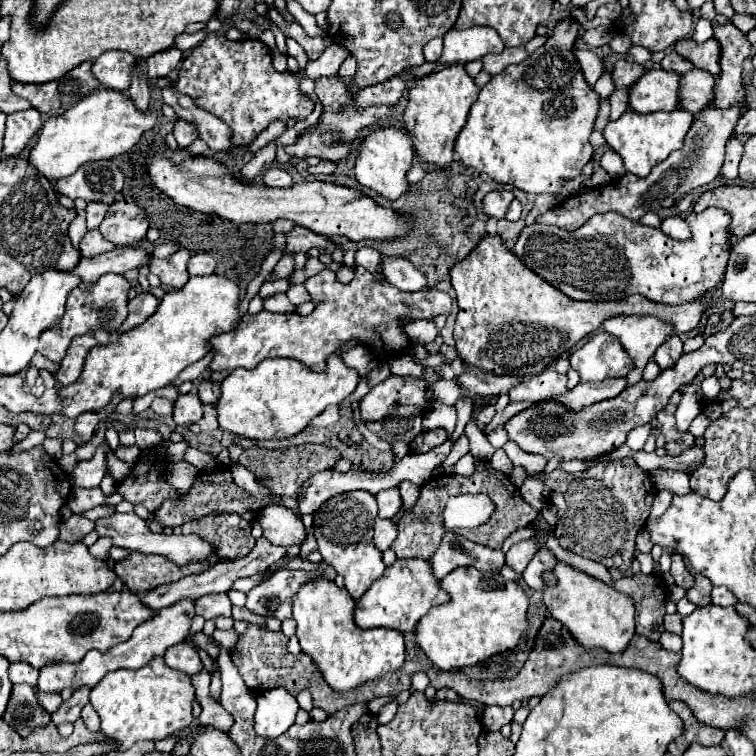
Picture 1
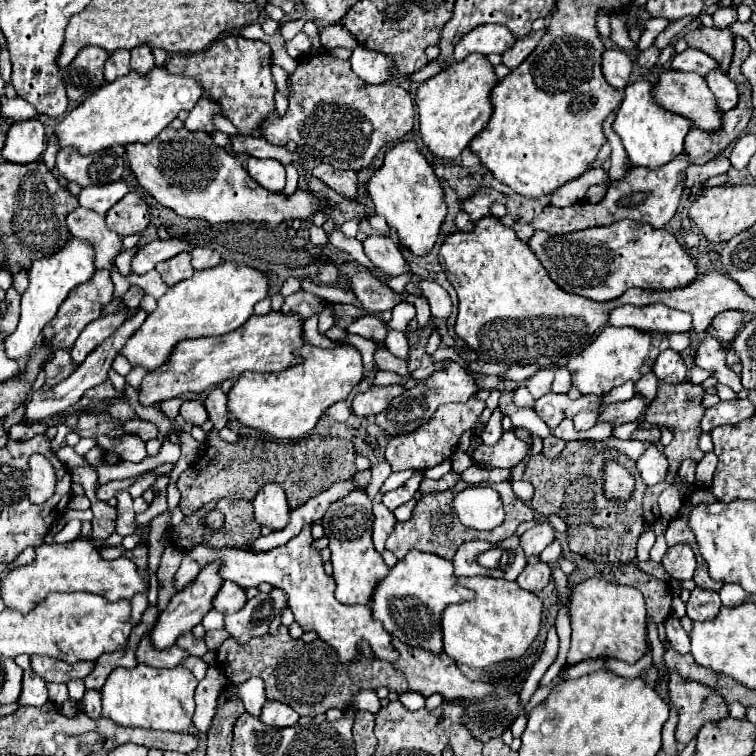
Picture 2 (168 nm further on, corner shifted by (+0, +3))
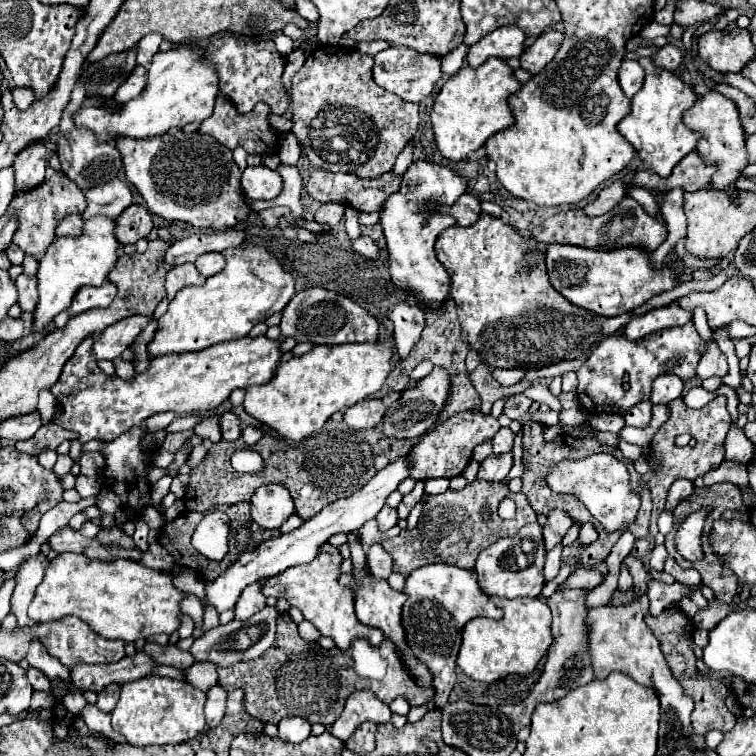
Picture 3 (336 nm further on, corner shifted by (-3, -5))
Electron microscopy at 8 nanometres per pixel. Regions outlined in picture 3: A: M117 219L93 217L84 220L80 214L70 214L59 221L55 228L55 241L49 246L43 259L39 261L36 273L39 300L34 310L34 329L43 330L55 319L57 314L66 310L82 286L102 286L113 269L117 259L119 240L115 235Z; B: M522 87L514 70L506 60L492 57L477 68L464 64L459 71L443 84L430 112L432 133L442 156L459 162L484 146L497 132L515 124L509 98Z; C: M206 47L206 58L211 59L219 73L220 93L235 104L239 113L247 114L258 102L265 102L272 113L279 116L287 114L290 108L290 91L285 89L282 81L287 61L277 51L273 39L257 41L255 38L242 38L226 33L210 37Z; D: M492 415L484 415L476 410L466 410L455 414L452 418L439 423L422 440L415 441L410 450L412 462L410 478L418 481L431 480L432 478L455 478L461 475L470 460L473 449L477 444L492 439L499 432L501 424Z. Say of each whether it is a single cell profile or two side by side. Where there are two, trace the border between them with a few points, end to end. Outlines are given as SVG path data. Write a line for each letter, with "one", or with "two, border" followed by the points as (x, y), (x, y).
A: two, border (84, 220), (81, 232), (78, 235), (56, 237)
B: one
C: one
D: one

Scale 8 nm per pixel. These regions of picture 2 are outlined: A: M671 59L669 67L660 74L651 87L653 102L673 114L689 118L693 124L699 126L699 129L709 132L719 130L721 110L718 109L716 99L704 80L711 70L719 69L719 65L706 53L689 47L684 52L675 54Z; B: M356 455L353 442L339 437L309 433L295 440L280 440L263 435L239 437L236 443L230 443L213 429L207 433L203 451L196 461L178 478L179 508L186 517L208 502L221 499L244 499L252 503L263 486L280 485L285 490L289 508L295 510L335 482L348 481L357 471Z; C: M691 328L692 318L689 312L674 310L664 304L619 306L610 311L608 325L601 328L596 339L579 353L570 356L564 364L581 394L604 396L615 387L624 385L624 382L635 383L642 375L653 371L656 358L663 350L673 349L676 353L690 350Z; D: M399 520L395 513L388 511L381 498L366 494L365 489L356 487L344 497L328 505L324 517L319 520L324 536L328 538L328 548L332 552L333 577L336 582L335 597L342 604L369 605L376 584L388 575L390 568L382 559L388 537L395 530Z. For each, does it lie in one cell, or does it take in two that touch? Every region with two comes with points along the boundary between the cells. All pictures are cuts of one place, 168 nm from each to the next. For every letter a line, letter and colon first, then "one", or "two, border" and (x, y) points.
A: two, border (669, 67), (698, 73), (703, 77)
B: one
C: two, border (608, 325), (631, 326), (642, 331), (658, 333), (688, 332)
D: two, border (380, 501), (376, 502), (372, 507), (371, 530), (372, 544), (380, 553)

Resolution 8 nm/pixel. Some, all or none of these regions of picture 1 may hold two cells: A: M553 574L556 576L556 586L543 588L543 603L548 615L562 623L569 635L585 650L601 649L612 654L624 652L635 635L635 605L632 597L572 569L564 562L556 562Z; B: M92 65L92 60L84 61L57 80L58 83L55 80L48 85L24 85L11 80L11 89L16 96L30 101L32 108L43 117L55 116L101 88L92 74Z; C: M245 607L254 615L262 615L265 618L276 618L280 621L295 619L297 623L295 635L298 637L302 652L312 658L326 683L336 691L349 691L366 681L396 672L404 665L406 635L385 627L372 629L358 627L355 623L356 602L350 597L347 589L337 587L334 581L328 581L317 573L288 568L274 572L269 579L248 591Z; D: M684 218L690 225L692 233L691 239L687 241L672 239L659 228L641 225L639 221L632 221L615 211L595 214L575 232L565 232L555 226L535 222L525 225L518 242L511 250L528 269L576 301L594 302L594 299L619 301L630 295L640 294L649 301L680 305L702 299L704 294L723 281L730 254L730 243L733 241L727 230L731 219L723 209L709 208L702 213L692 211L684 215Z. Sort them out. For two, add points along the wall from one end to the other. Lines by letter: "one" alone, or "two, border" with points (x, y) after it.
A: one
B: two, border (58, 83), (57, 88), (62, 110)
C: two, border (318, 576), (307, 580), (291, 597), (290, 611), (293, 617)
D: one

